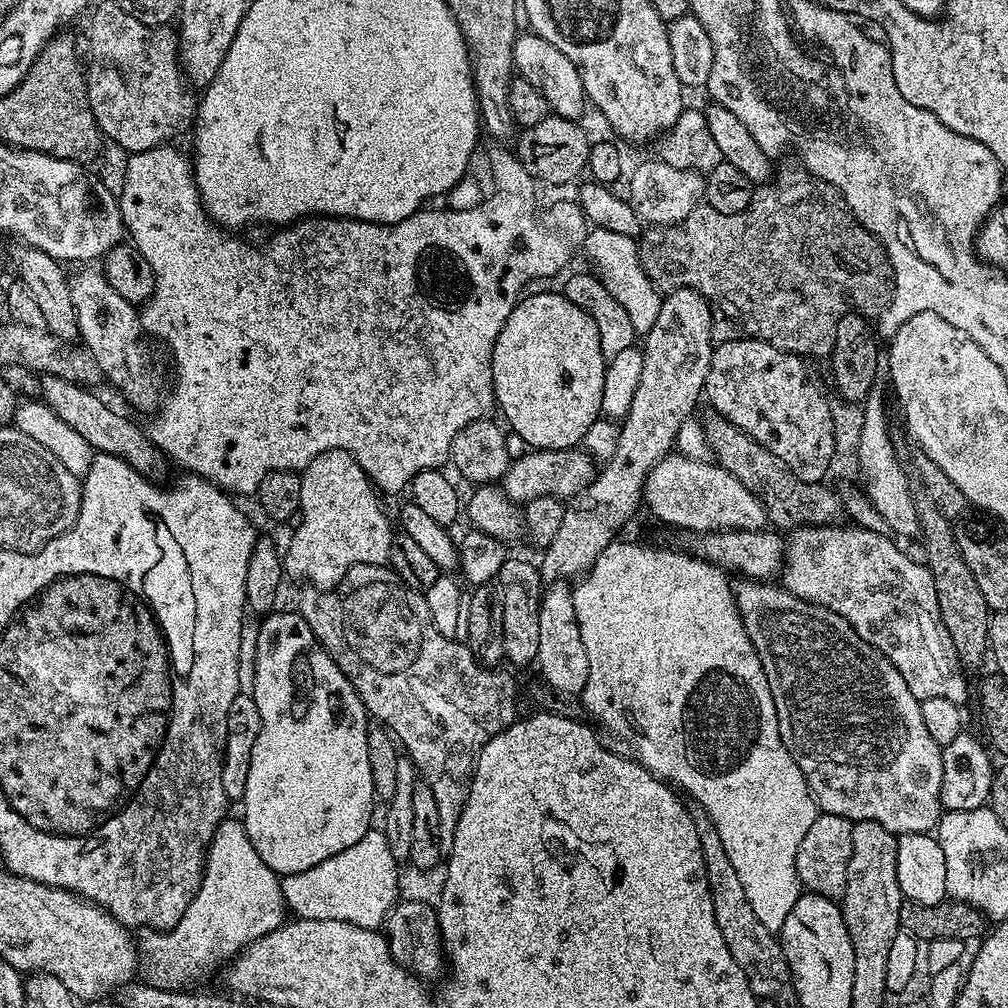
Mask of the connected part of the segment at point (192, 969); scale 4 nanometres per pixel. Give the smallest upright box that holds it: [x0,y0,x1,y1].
[142,818,285,989]

